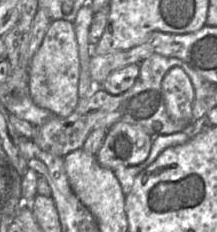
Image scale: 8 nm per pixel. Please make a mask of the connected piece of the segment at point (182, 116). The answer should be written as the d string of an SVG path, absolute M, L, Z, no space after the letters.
M180 67L171 68L162 80L166 110L175 123L200 123L193 121L195 91L191 80Z

